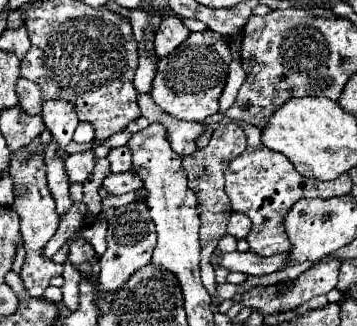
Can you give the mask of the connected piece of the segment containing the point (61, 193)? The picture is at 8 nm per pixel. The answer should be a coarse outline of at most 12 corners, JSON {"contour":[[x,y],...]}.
{"contour":[[46,144],[48,190],[56,214],[64,216],[72,200],[64,162],[56,144]]}

